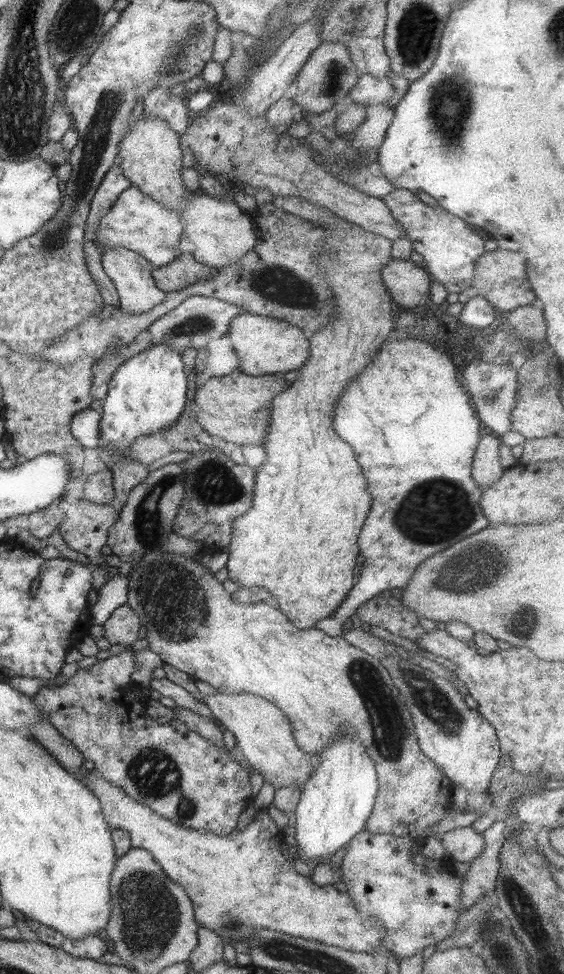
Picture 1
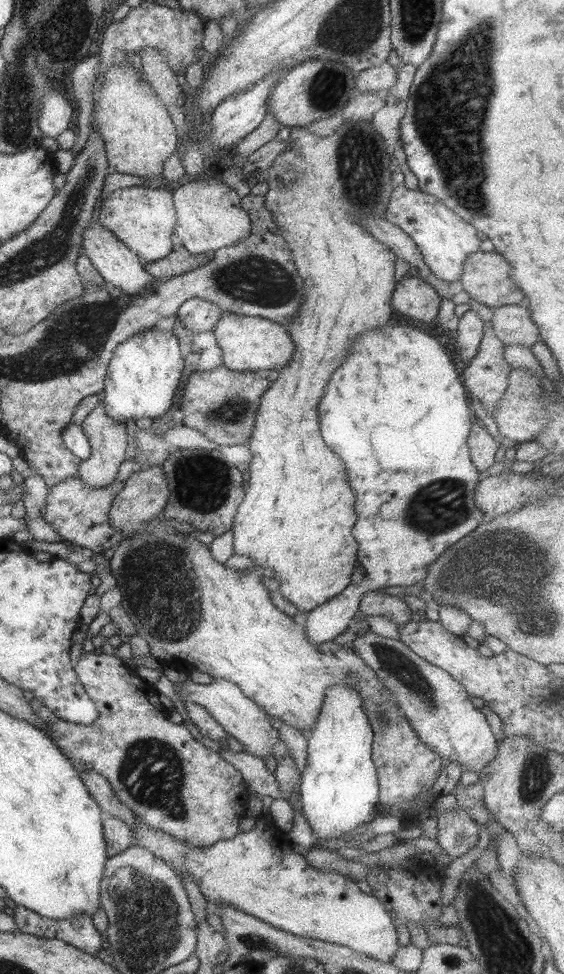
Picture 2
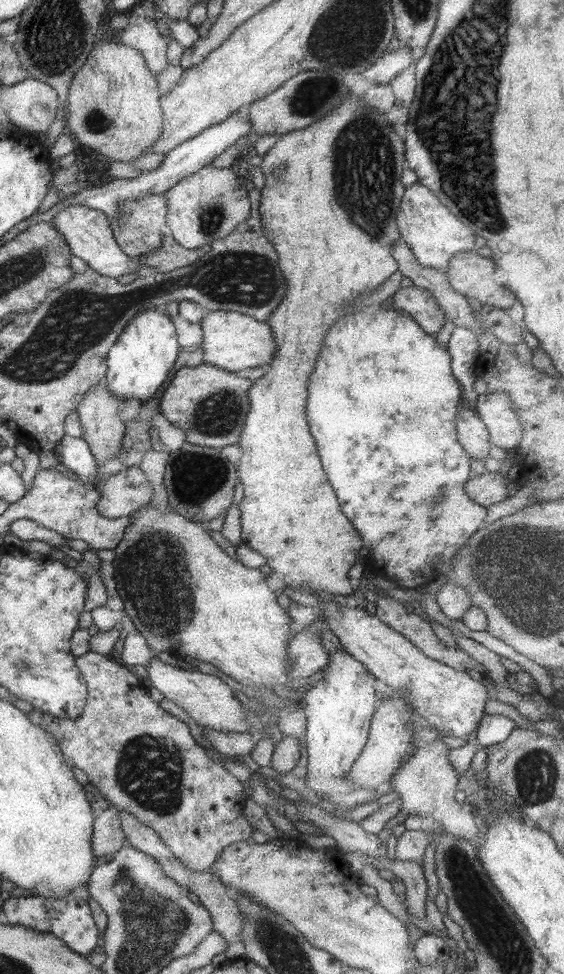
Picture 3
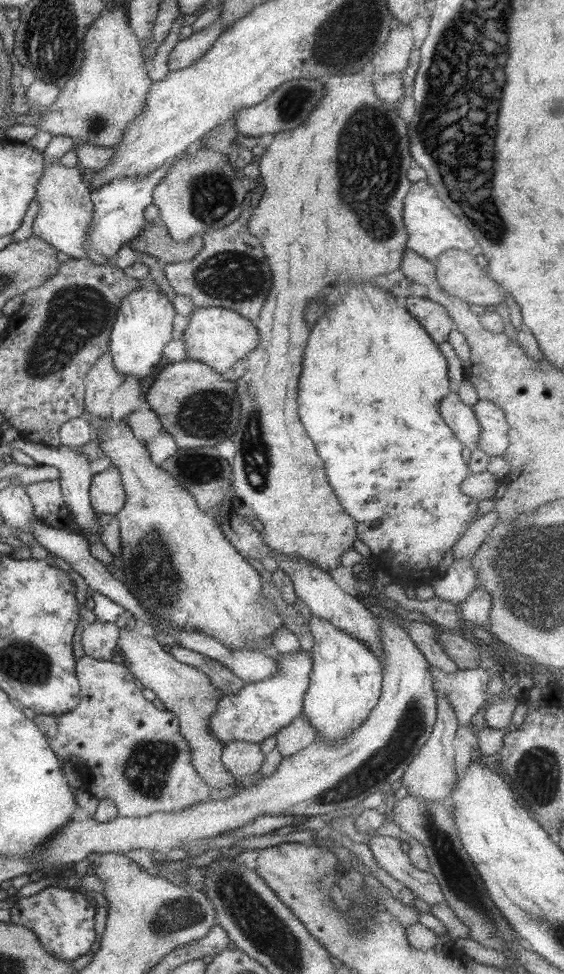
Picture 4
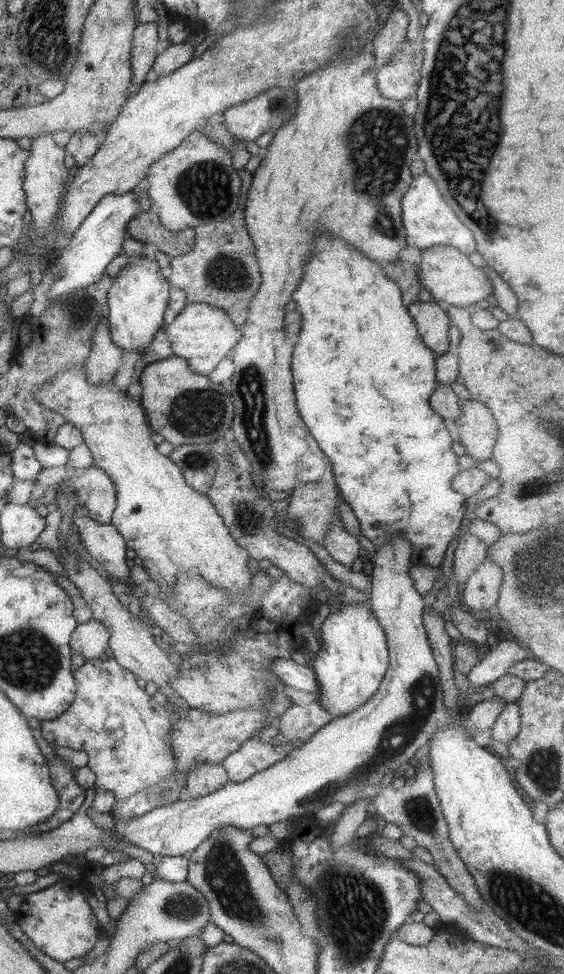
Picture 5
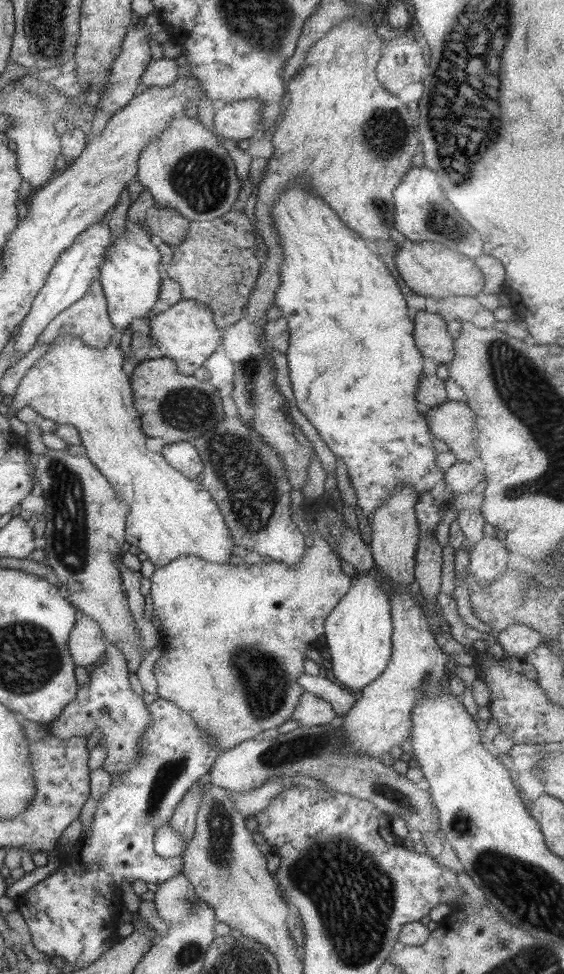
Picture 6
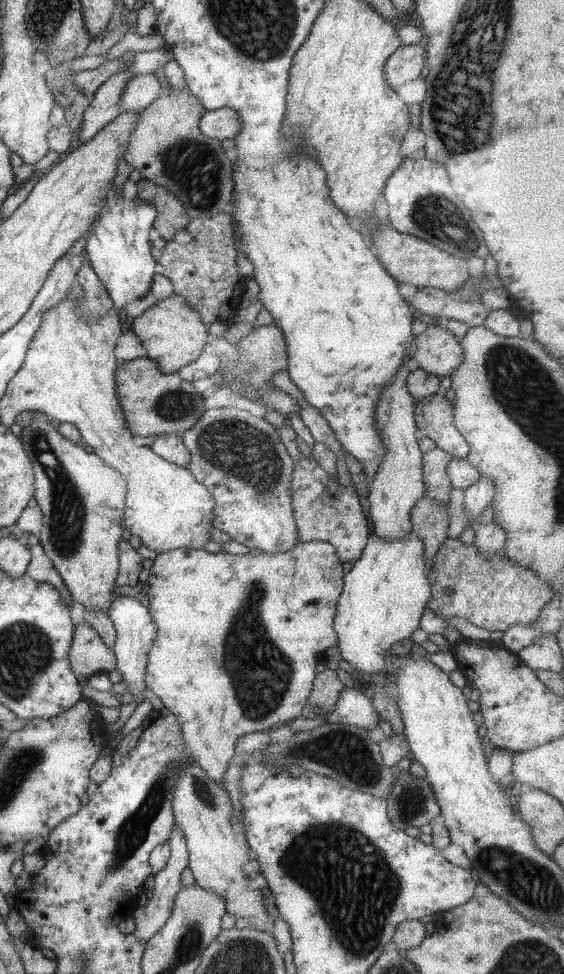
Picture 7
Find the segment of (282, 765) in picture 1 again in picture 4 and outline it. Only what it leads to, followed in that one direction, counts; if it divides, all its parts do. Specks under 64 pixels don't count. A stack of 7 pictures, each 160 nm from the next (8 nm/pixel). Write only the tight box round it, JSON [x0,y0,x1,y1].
[117,628,234,788]

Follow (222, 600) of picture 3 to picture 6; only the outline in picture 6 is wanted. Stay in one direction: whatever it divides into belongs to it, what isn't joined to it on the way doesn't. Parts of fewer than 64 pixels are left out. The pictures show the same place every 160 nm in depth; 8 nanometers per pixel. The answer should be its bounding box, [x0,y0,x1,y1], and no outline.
[7,334,235,569]

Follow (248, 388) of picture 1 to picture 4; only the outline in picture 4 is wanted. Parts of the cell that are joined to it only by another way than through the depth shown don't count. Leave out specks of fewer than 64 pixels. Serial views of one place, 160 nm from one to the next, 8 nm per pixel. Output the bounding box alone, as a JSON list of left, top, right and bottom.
[144,359,240,448]

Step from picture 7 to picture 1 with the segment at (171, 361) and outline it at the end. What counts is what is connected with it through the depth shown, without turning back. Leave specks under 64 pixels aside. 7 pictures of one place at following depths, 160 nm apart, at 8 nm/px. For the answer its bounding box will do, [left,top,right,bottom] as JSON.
[227,312,308,376]

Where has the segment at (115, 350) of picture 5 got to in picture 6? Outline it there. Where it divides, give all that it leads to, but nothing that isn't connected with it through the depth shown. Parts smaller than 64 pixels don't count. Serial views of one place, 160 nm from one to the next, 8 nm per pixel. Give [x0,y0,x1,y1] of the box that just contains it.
[36,277,113,349]

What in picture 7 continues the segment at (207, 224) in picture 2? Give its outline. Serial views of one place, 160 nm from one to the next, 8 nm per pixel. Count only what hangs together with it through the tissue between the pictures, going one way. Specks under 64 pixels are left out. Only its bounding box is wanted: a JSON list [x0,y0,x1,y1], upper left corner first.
[123,88,232,220]

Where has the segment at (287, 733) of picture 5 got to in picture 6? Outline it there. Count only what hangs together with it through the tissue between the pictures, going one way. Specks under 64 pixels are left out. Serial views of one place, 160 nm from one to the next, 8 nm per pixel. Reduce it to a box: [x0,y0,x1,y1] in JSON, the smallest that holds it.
[290,692,335,727]

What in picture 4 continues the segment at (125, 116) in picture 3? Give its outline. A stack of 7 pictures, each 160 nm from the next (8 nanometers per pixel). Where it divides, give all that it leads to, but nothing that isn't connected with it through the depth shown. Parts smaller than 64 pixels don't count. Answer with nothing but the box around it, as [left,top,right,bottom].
[34,1,152,149]

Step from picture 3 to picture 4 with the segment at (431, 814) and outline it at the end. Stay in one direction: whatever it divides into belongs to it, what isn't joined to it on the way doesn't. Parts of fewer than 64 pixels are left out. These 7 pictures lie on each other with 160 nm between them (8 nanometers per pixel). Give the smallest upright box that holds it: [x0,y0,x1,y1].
[400,694,457,802]

